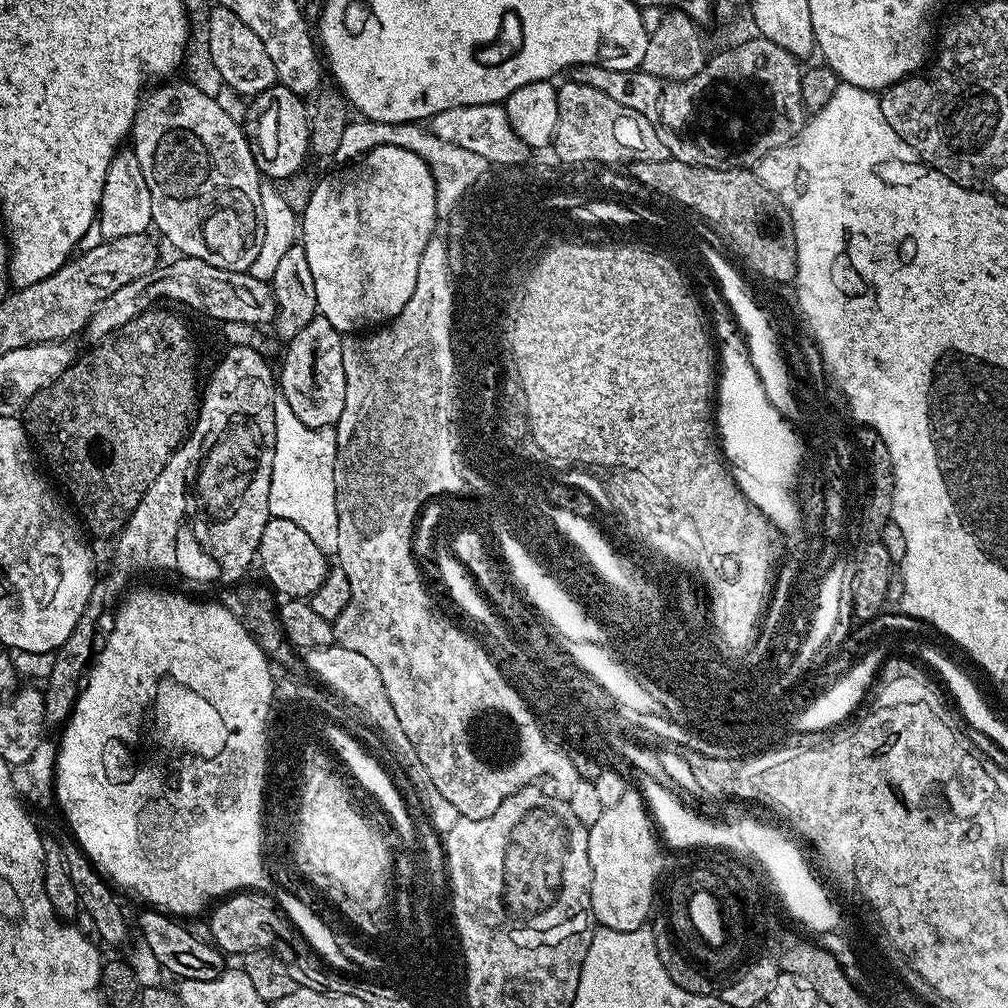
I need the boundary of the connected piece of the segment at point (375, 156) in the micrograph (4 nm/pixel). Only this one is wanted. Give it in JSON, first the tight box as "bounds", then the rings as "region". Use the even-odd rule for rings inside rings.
{"bounds":[302,145,436,334],"region":[[[380,145],[372,148],[359,158],[355,165],[356,173],[341,182],[336,176],[328,176],[325,180],[316,180],[313,193],[302,215],[302,243],[306,250],[306,262],[310,262],[310,274],[314,274],[314,294],[316,295],[316,311],[337,328],[341,334],[360,334],[365,330],[383,326],[396,317],[410,302],[410,294],[414,294],[414,286],[418,282],[418,262],[422,262],[422,254],[426,250],[426,242],[431,241],[432,232],[436,228],[435,180],[432,172],[422,157],[408,149],[396,145]]]}

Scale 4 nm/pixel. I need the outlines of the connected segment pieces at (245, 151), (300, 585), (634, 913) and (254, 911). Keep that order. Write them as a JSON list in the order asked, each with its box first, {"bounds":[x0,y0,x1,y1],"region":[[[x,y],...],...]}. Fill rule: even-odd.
[{"bounds":[130,79,264,271],"region":[[[187,79],[175,80],[161,83],[164,85],[156,87],[153,92],[148,90],[143,93],[130,133],[130,144],[138,158],[138,166],[142,166],[142,174],[146,174],[146,186],[150,186],[152,223],[155,231],[160,231],[177,248],[176,252],[180,256],[200,258],[205,262],[210,262],[211,266],[222,267],[224,270],[249,271],[251,264],[258,258],[264,236],[262,194],[260,193],[262,177],[260,167],[256,165],[256,152],[241,123],[230,118],[225,110],[218,106],[215,95],[209,94],[203,87],[196,86]]]},{"bounds":[258,518,330,598],"region":[[[269,518],[266,530],[262,530],[258,568],[259,564],[273,593],[284,598],[310,598],[314,590],[326,582],[330,560],[322,550],[318,550],[318,546],[314,546],[310,534],[306,534],[302,526],[286,522],[286,518]]]},{"bounds":[590,790,666,930],"region":[[[636,790],[625,792],[614,806],[601,811],[598,822],[590,825],[590,902],[595,923],[599,927],[638,930],[649,923],[656,879],[662,876],[666,868],[666,856],[663,851],[660,853],[660,844],[662,846],[662,840],[654,827],[652,814]]]},{"bounds":[207,890,321,974],"region":[[[241,890],[223,897],[207,917],[210,933],[213,935],[212,943],[229,957],[239,957],[246,952],[261,950],[275,952],[278,958],[282,958],[282,962],[286,962],[300,974],[321,967],[321,958],[293,928],[291,921],[280,911],[275,899],[271,895],[264,895],[268,894],[260,890]]]}]

